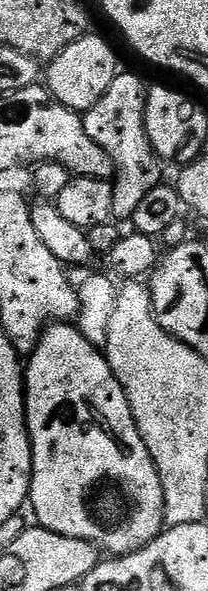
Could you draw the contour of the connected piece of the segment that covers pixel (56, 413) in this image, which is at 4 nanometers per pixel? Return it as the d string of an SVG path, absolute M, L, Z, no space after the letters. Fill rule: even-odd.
M53 323L45 329L36 345L36 350L27 358L24 369L24 415L28 423L28 438L32 440L32 488L30 490L30 509L36 516L35 524L42 529L49 529L58 535L70 535L112 557L124 557L128 553L146 547L164 523L164 496L162 495L162 479L158 479L158 467L154 467L154 459L150 459L150 451L146 451L146 443L136 426L134 415L130 411L130 403L126 399L126 391L122 383L118 383L116 372L110 367L107 356L99 348L87 342L77 326L72 323Z

